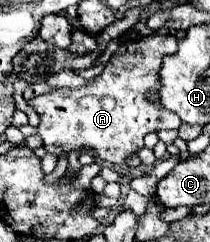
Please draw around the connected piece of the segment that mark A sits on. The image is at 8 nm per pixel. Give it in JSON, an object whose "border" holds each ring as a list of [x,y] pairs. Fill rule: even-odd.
{"border":[[[153,33],[149,37],[141,39],[129,39],[127,43],[121,43],[117,53],[109,59],[103,75],[95,77],[87,87],[81,89],[57,89],[39,97],[29,99],[29,105],[39,113],[41,123],[37,127],[37,133],[43,139],[43,147],[53,155],[71,153],[73,149],[89,147],[95,151],[95,157],[105,159],[113,165],[123,165],[125,157],[131,153],[137,153],[143,147],[143,137],[147,133],[157,133],[161,129],[179,129],[181,121],[175,117],[175,113],[165,113],[165,109],[159,109],[159,101],[149,103],[145,99],[147,89],[159,85],[159,69],[165,55],[171,55],[177,51],[177,39],[173,35],[159,35]]]}

